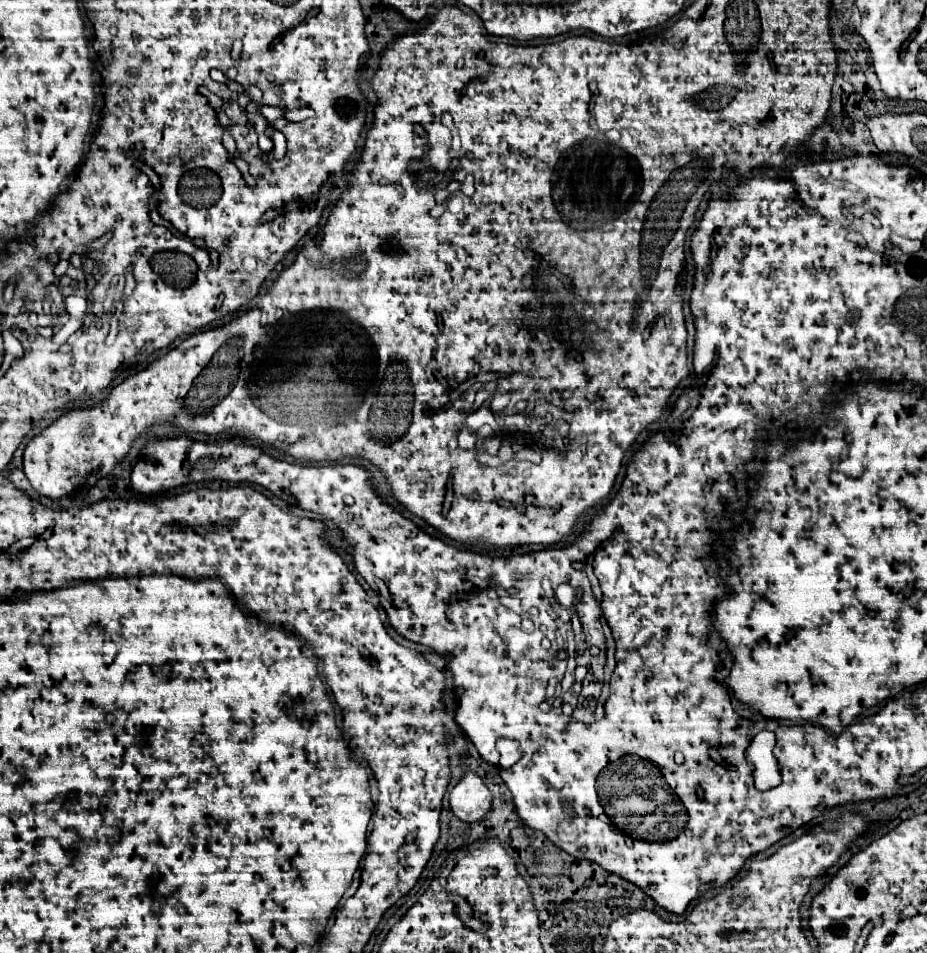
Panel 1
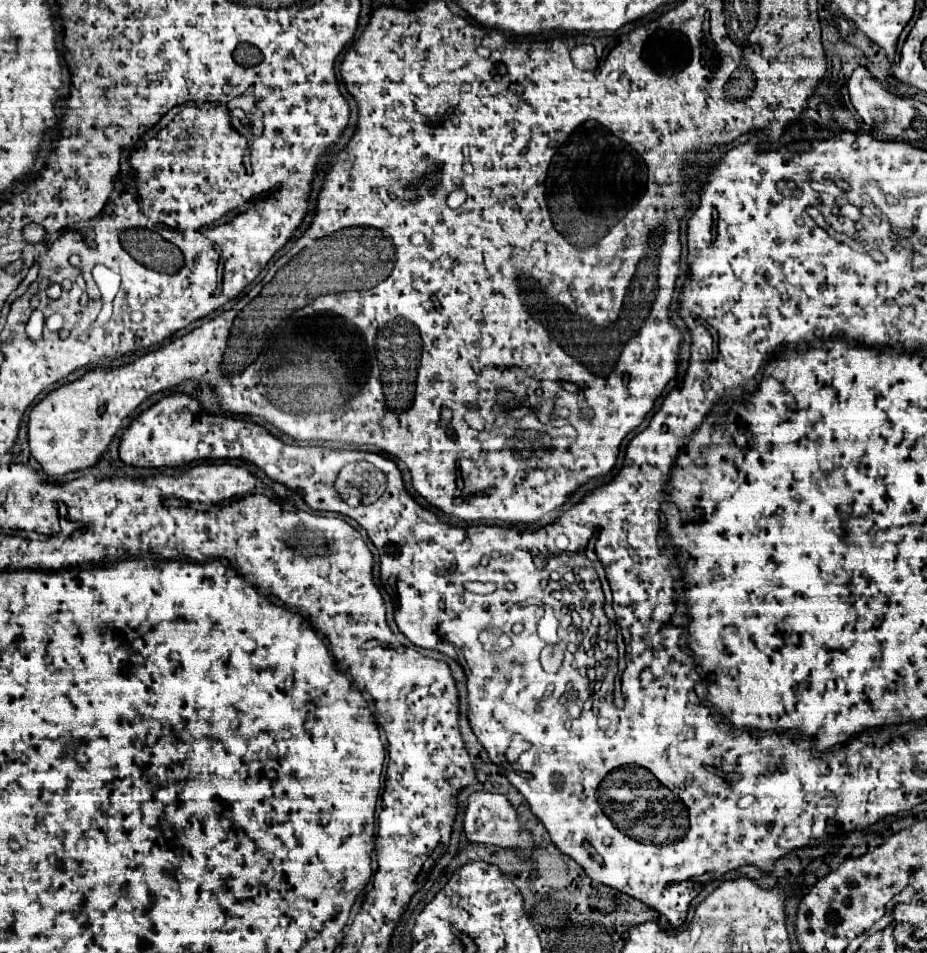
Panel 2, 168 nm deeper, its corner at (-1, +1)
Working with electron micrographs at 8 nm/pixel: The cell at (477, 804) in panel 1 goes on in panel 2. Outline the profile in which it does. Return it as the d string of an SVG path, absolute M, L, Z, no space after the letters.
M473 791L467 799L467 807L465 807L465 819L463 819L463 829L469 841L475 843L483 843L483 845L499 845L499 847L511 847L517 849L521 855L529 855L533 849L533 839L521 831L519 821L517 821L517 813L511 807L511 803L497 793L489 793L489 791Z

